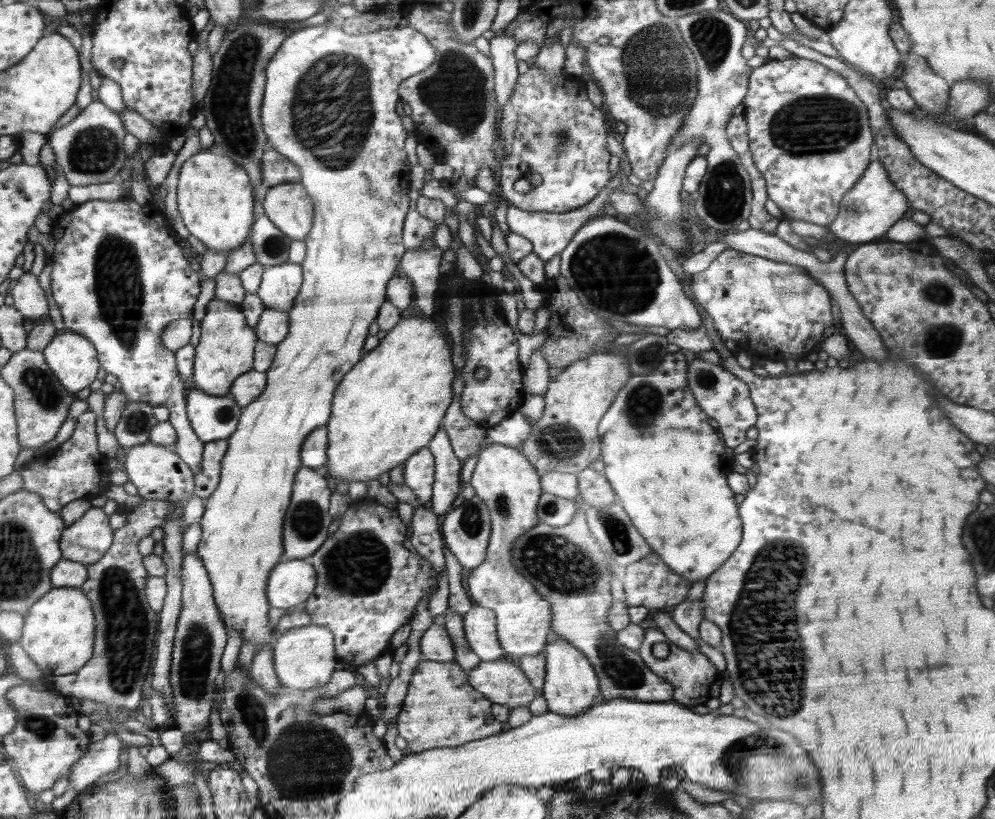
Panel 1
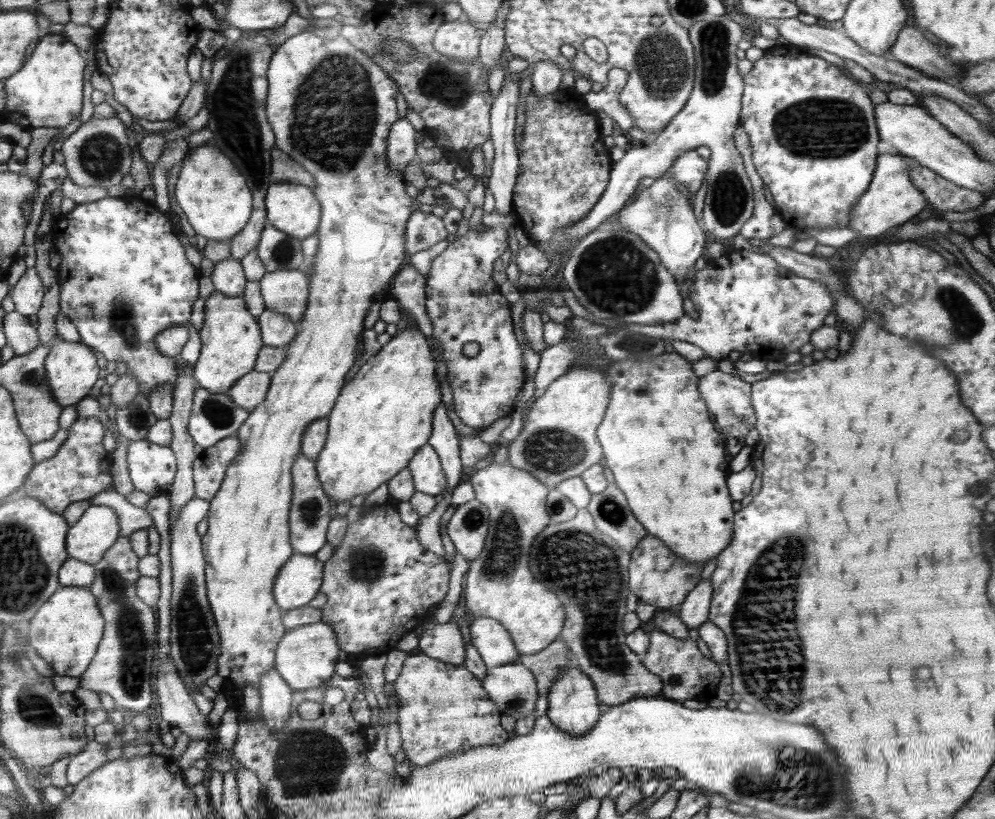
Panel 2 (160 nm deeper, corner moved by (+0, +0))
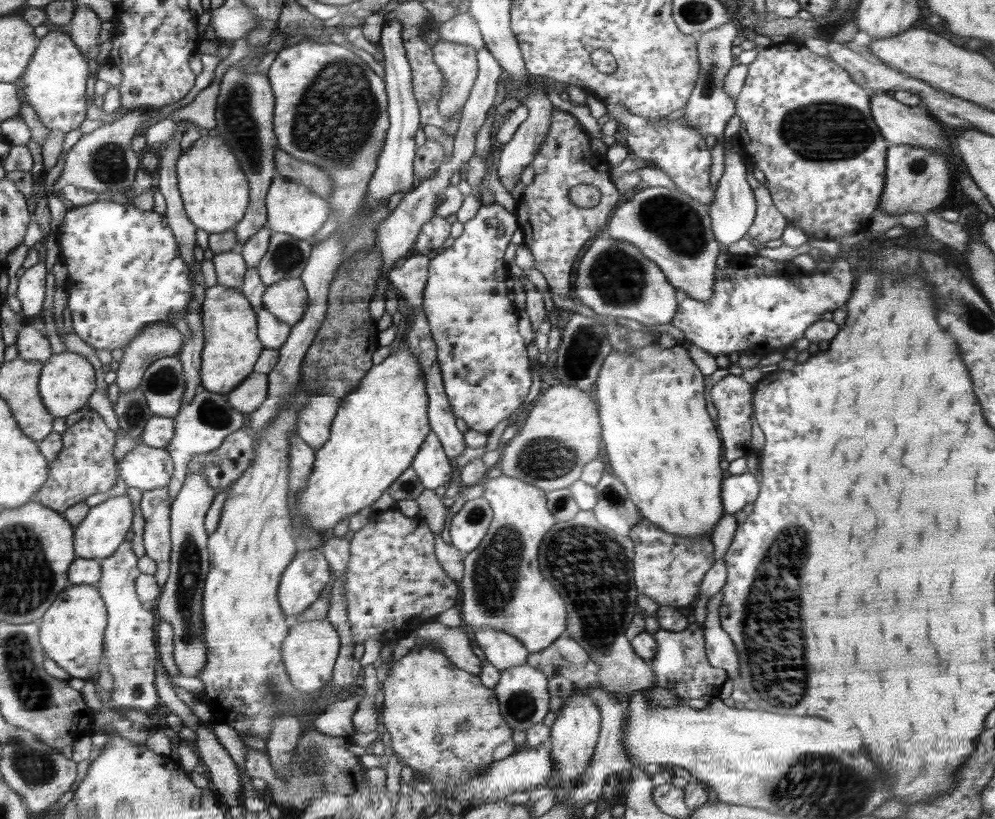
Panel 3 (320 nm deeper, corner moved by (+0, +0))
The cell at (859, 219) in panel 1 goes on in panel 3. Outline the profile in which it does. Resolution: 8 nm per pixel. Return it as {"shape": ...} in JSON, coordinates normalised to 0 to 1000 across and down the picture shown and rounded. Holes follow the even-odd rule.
{"shape":[[[896,177],[891,190],[891,220],[884,252],[889,260],[904,263],[908,259],[926,259],[939,256],[955,241],[958,215],[949,187],[939,182],[925,181],[919,177]]]}

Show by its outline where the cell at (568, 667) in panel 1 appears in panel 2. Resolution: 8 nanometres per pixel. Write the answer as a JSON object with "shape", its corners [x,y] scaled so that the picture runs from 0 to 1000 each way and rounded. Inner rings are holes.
{"shape":[[[575,806],[572,813],[566,816],[566,822],[561,825],[561,832],[551,844],[551,867],[548,873],[552,874],[552,878],[567,894],[579,899],[594,894],[604,877],[599,842],[600,838],[597,836],[597,833]]]}

